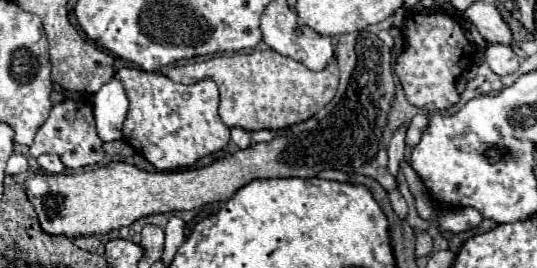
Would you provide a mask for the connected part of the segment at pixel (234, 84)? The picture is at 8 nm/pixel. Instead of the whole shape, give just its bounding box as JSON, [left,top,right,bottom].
[167,48,339,130]

